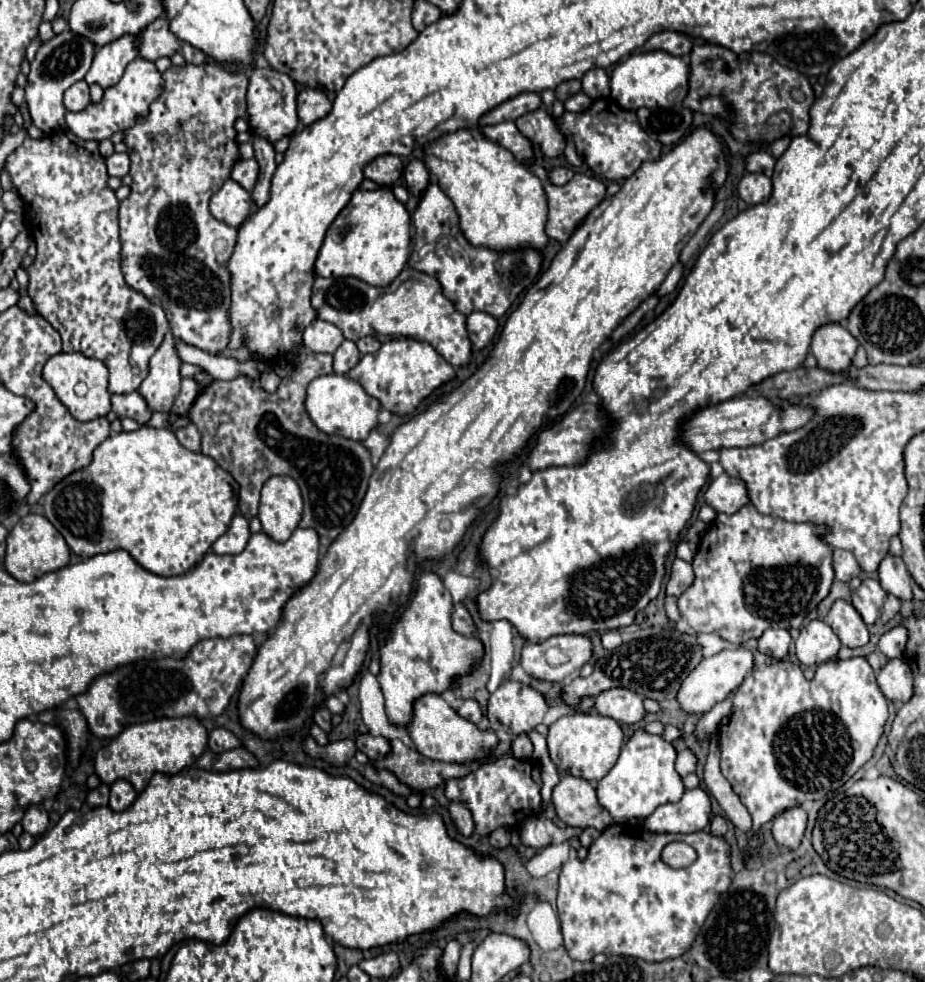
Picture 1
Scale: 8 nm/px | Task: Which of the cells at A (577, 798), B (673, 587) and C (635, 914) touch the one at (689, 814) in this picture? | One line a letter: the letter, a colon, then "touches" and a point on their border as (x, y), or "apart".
A: apart
B: apart
C: touches (669, 832)

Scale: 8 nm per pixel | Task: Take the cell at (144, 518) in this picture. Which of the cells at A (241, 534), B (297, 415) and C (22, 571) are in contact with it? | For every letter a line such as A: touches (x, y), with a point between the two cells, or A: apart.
A: touches (225, 531)
B: touches (228, 473)
C: touches (58, 531)

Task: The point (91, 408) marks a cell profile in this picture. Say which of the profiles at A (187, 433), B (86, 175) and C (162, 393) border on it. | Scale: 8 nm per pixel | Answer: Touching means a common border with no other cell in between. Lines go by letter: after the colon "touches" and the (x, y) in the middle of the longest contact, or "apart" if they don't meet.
A: apart
B: touches (97, 360)
C: apart

